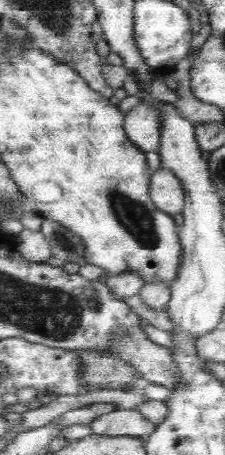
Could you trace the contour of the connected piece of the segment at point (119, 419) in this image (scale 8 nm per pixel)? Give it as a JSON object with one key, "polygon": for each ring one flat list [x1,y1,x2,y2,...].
{"polygon":[[118,408,94,418,88,425,92,433,100,436,134,436,140,439,146,439,155,428,138,409]]}

